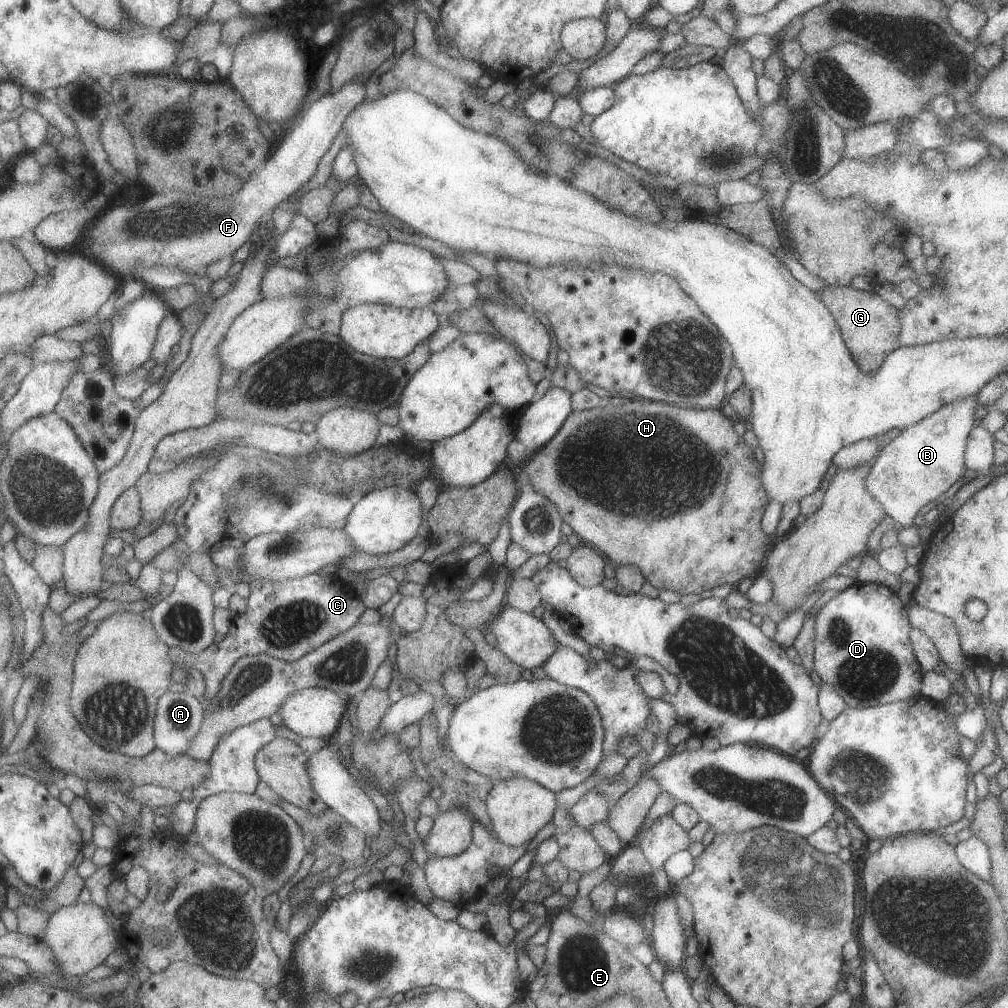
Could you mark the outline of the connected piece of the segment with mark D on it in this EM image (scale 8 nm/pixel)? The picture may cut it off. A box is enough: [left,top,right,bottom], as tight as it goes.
[813,583,923,708]

